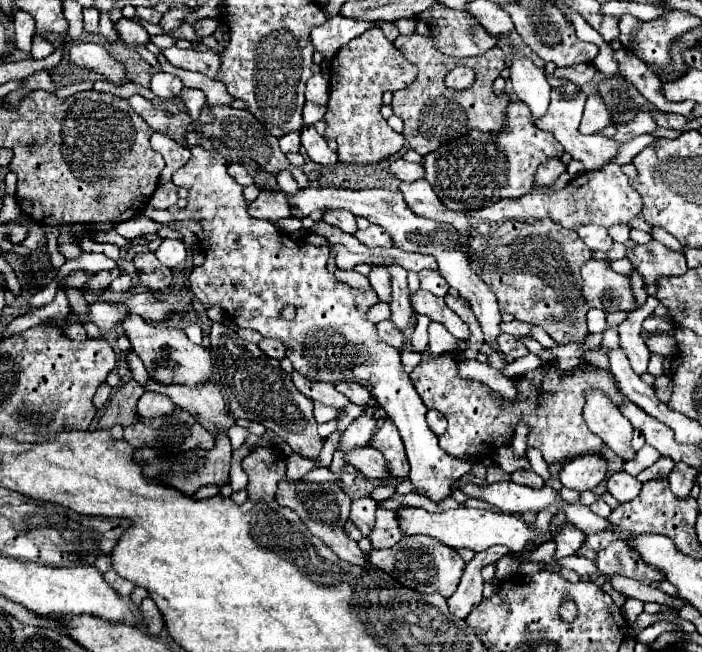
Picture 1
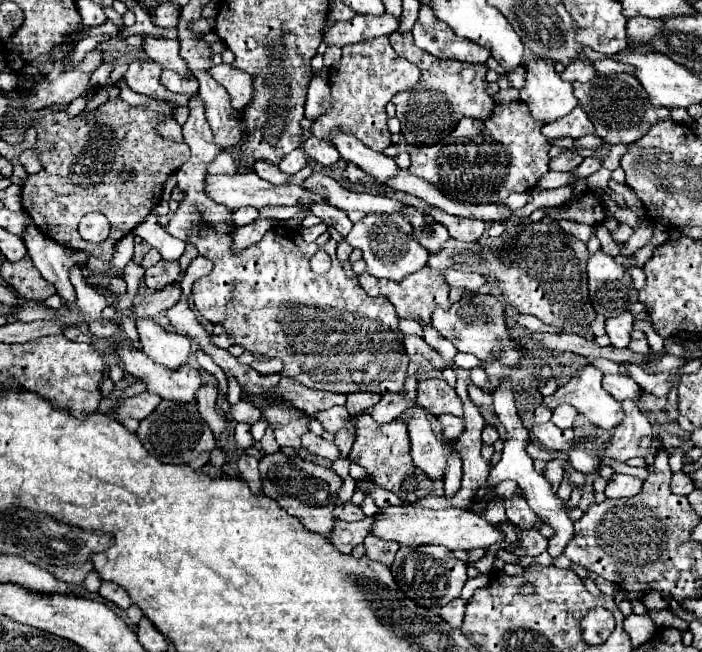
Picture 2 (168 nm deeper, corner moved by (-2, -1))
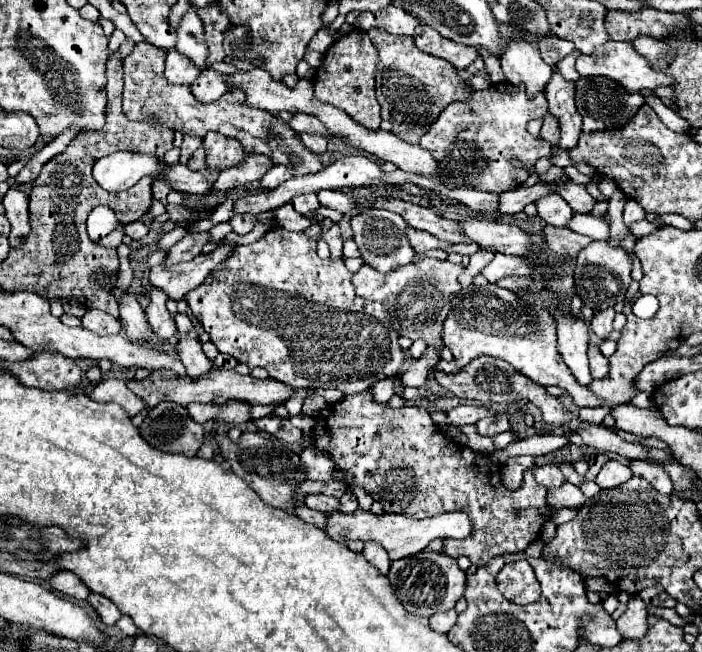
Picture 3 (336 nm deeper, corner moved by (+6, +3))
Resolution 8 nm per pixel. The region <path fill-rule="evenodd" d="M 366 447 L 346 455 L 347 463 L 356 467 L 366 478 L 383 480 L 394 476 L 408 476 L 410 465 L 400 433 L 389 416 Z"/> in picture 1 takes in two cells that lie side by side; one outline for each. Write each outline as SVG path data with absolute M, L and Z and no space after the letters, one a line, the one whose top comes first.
M385 416L384 419L383 425L368 445L383 453L394 478L399 476L407 477L410 465L407 461L404 443L397 427L393 424L393 420L389 416Z
M371 445L351 451L346 460L368 479L383 480L392 476L383 453Z

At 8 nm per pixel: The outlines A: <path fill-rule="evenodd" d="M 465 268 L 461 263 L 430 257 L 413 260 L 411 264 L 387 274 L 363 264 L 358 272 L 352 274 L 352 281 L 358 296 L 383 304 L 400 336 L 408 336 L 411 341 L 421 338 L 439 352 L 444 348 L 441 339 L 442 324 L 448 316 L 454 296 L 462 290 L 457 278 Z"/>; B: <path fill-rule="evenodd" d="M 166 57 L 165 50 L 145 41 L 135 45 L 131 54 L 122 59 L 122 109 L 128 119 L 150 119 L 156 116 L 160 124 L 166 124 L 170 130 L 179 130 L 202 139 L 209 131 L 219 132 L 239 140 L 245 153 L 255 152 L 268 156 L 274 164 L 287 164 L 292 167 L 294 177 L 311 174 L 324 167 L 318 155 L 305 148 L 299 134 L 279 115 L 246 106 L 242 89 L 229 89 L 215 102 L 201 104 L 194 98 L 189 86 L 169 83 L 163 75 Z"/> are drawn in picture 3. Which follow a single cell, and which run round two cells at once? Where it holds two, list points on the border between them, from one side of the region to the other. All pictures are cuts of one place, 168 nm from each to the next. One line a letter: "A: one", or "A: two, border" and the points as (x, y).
A: one
B: one

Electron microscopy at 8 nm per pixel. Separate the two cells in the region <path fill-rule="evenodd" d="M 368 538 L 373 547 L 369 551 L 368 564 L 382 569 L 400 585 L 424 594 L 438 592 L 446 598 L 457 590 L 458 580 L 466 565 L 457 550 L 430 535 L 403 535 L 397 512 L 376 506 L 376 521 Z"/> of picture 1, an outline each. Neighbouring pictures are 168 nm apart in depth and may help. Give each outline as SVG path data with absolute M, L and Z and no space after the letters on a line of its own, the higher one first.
M376 506L376 521L373 530L368 535L374 549L394 547L402 538L397 512Z
M403 535L394 547L373 548L369 551L368 564L382 569L400 585L409 589L424 594L438 592L446 598L449 598L457 590L458 580L461 579L466 565L457 550L447 547L430 535Z

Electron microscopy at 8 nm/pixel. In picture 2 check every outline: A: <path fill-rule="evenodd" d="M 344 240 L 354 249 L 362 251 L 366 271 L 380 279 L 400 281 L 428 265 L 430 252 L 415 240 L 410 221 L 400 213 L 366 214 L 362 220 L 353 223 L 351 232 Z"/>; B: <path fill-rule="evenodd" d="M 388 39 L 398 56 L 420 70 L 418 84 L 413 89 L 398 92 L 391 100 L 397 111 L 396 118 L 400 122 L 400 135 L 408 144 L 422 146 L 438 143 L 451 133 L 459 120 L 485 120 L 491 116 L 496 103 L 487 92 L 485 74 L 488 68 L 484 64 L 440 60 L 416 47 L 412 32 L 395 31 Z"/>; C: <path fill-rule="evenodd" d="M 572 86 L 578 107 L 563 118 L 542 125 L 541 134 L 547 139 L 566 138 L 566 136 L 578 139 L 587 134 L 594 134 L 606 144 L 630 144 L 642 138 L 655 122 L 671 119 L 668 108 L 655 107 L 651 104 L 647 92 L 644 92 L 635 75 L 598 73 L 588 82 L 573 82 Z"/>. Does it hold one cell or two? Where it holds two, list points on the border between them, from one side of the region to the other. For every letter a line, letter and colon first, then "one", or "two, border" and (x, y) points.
A: one
B: one
C: two, border (578, 107), (588, 117), (593, 127), (593, 133)

